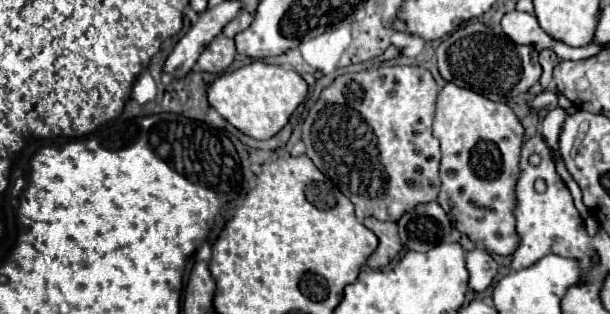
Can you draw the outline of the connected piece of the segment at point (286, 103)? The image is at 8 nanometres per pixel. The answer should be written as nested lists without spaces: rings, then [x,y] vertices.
[[[254,60],[248,66],[216,78],[208,90],[208,102],[220,116],[224,116],[234,128],[238,128],[246,136],[252,136],[256,140],[268,140],[288,124],[290,116],[300,106],[300,102],[304,102],[306,94],[308,84],[298,72]]]

